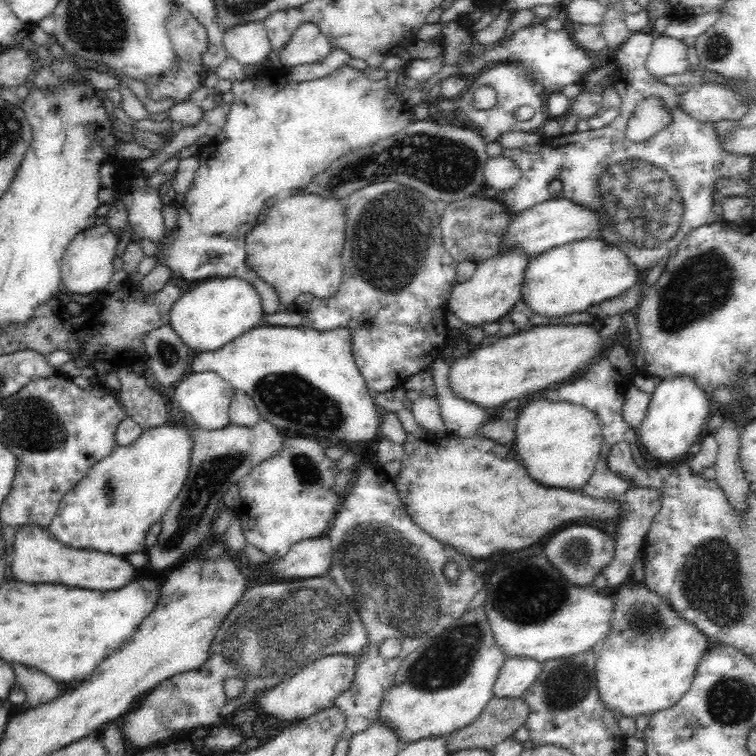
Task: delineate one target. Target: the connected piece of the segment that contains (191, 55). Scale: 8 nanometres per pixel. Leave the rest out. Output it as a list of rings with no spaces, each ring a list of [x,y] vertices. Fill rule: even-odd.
[[[179,4],[172,8],[173,12],[170,17],[167,18],[165,26],[167,26],[167,32],[175,54],[177,57],[176,64],[168,70],[168,75],[164,77],[147,77],[142,81],[146,85],[148,95],[152,100],[162,100],[166,98],[173,98],[176,103],[180,101],[190,101],[188,97],[197,89],[204,86],[206,70],[203,65],[202,54],[206,54],[206,48],[208,48],[208,33],[204,26],[196,21],[196,18],[192,17],[190,12],[186,11]]]

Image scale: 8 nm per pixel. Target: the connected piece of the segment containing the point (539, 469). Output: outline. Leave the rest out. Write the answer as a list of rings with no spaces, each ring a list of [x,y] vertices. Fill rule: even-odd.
[[[546,397],[542,400],[532,400],[528,404],[522,404],[516,411],[518,416],[513,423],[515,437],[511,447],[530,477],[546,487],[568,488],[572,491],[578,491],[592,476],[596,463],[601,457],[603,434],[596,413],[582,405],[566,401],[550,401]]]

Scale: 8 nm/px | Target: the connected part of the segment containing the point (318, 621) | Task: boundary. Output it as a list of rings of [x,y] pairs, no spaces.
[[[326,575],[290,579],[290,582],[256,584],[247,588],[218,628],[216,637],[208,648],[208,660],[196,670],[174,674],[156,684],[155,688],[144,695],[146,698],[138,706],[138,710],[122,718],[126,740],[130,740],[134,746],[151,748],[154,742],[160,742],[160,738],[166,740],[190,730],[221,725],[223,718],[231,712],[248,704],[252,705],[258,692],[288,680],[307,664],[323,656],[340,653],[359,657],[367,650],[369,639],[367,629],[353,603],[344,596],[334,580]]]

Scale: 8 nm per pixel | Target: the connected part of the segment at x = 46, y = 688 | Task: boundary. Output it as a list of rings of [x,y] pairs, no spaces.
[[[12,663],[15,682],[26,693],[26,707],[37,707],[60,694],[58,682],[34,667]]]

